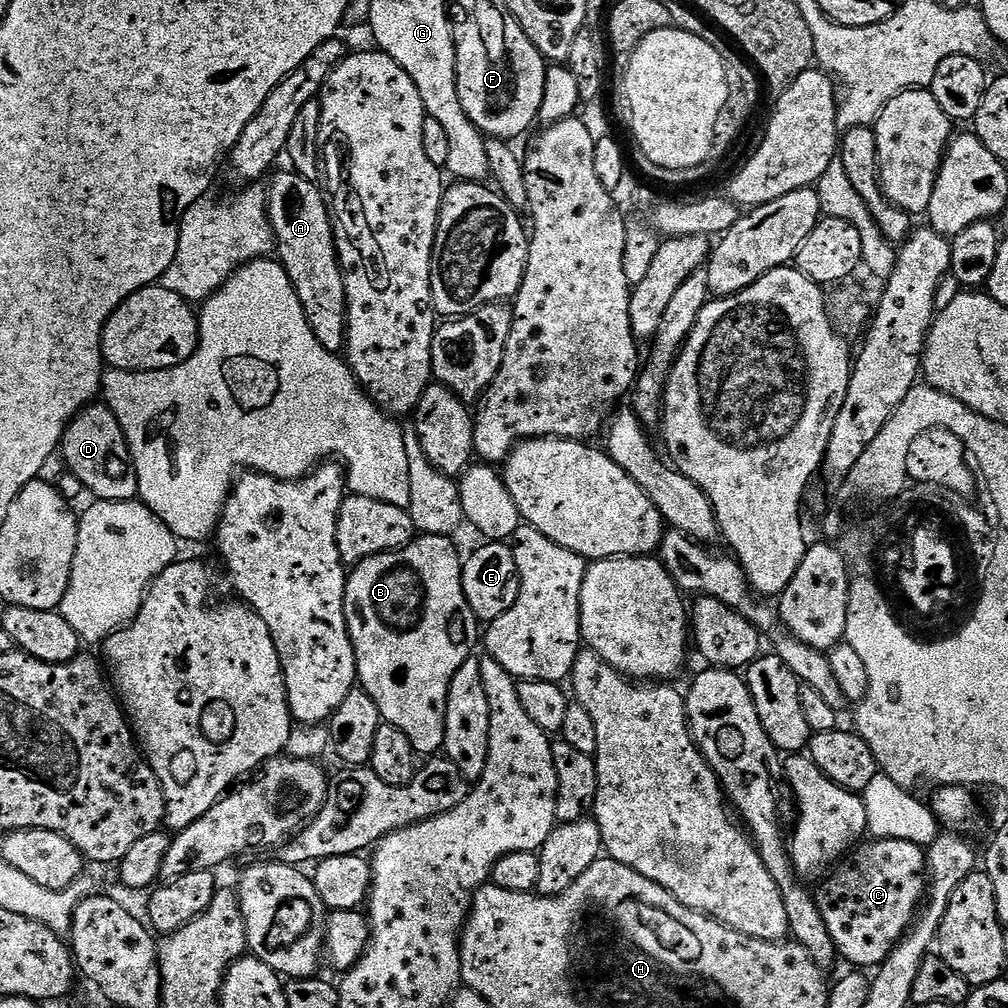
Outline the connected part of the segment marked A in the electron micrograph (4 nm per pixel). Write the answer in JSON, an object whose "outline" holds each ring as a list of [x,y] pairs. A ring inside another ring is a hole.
{"outline":[[[295,170],[287,171],[277,171],[271,177],[272,185],[266,188],[268,217],[276,235],[276,252],[302,302],[302,310],[314,330],[314,338],[322,342],[326,351],[339,353],[346,344],[348,307],[344,276],[336,259],[336,233],[330,204],[313,181],[299,176]]]}

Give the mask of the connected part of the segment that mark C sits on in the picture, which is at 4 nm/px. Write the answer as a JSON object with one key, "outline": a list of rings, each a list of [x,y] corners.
{"outline":[[[875,838],[867,842],[869,844],[861,843],[853,847],[819,881],[820,889],[817,887],[814,892],[816,905],[822,914],[822,922],[826,922],[826,930],[830,930],[830,938],[834,938],[839,959],[845,960],[848,966],[856,970],[875,970],[886,962],[896,943],[908,931],[914,919],[914,913],[921,907],[922,897],[926,892],[928,858],[921,845],[905,840]]]}

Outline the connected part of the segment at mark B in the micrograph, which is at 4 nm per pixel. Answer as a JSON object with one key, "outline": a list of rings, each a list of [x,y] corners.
{"outline":[[[420,534],[413,538],[409,544],[403,544],[401,548],[391,548],[389,552],[374,554],[355,564],[347,573],[348,581],[344,591],[344,617],[348,623],[350,642],[354,646],[354,654],[356,655],[356,679],[359,687],[363,688],[366,694],[370,694],[370,698],[374,698],[374,706],[378,706],[381,721],[402,730],[402,734],[406,734],[406,738],[410,738],[410,746],[413,750],[424,758],[435,757],[444,747],[446,706],[450,694],[450,682],[454,678],[454,674],[458,674],[458,666],[462,666],[462,662],[473,659],[475,652],[472,651],[478,648],[482,640],[481,621],[476,619],[474,610],[470,610],[470,602],[466,602],[466,594],[462,586],[462,578],[464,577],[462,555],[460,556],[459,550],[452,543],[454,540],[450,536]]]}

